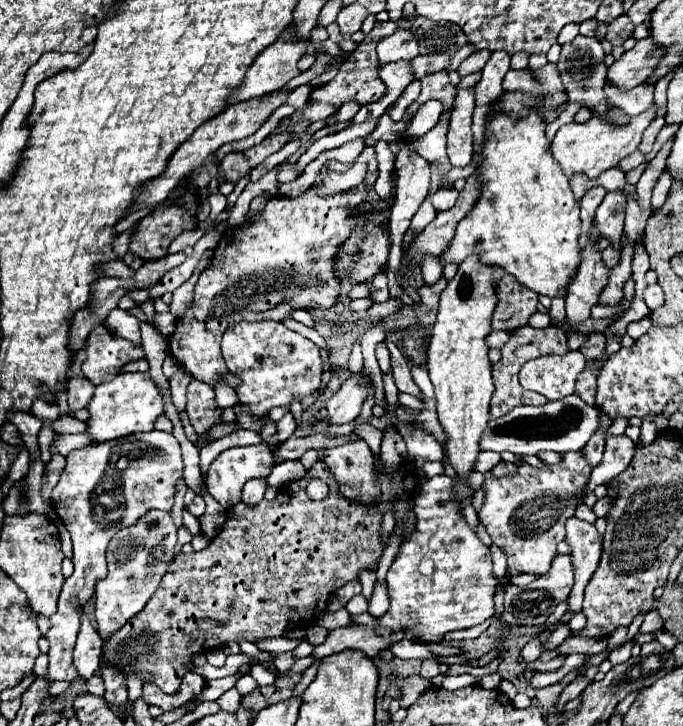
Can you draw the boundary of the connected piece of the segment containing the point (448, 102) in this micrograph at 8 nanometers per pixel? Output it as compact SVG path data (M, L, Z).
M431 73L429 77L421 79L423 87L421 87L421 95L417 97L417 101L413 101L409 105L409 111L415 113L425 101L429 99L439 99L445 103L445 111L451 109L453 99L455 99L455 85L451 85L451 81L447 79L447 73Z

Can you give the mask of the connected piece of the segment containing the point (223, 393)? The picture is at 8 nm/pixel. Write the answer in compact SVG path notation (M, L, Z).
M219 381L219 383L215 385L215 403L217 403L219 411L237 405L237 395L235 395L235 391L229 387L229 383Z

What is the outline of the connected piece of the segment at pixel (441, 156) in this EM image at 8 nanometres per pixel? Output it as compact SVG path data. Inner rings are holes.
M447 111L445 117L441 117L439 123L427 135L423 135L421 139L415 141L415 151L423 159L437 161L437 163L443 165L443 177L441 177L441 181L445 179L447 171L451 169L451 163L447 161L447 153L445 153L445 135L447 135L447 125L449 125L449 115L451 115L451 111Z

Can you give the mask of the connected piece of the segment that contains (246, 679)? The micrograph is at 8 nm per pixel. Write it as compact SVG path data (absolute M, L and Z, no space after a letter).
M243 675L237 679L235 683L235 689L241 693L241 695L247 695L249 691L253 691L257 687L257 681L251 677L251 675Z

